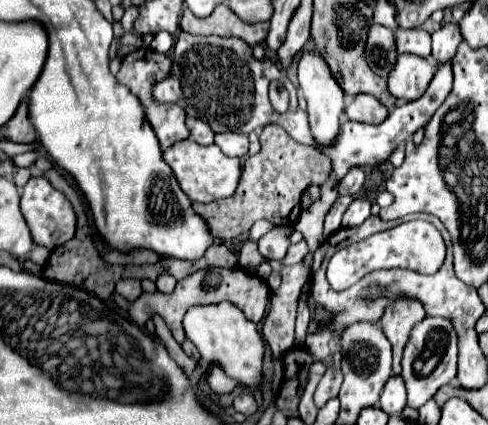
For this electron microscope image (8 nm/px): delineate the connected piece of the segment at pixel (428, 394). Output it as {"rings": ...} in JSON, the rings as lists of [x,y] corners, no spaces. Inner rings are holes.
{"rings":[[[426,316],[418,322],[404,346],[402,356],[402,378],[408,390],[408,406],[420,408],[426,404],[440,386],[456,378],[456,360],[458,360],[458,334],[450,320],[442,316]]]}

